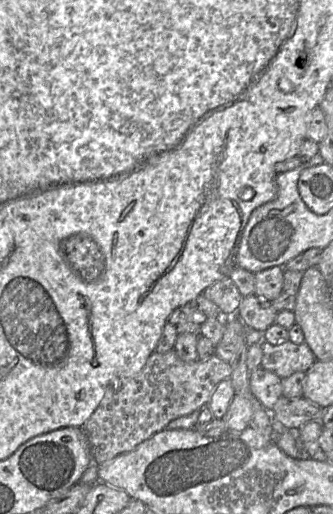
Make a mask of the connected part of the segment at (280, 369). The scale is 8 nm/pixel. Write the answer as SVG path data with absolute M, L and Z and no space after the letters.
M289 340L278 345L262 342L261 368L286 378L295 372L306 372L316 361L307 343L295 344Z

